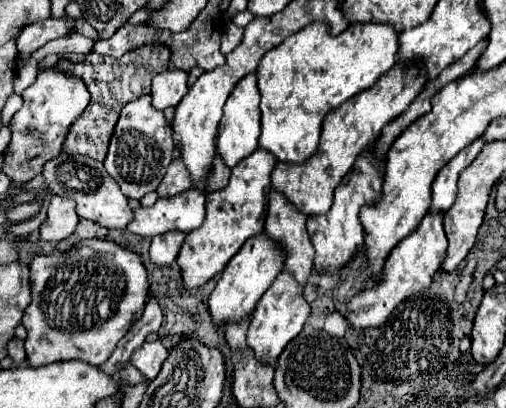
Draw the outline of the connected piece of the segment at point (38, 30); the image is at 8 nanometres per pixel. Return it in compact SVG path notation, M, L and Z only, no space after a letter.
M48 18L48 20L42 20L42 22L28 24L16 40L18 52L20 54L32 54L34 50L44 46L46 42L56 40L60 36L66 36L68 30L74 28L74 26L76 26L76 20L72 20L72 18L60 18L60 20Z

